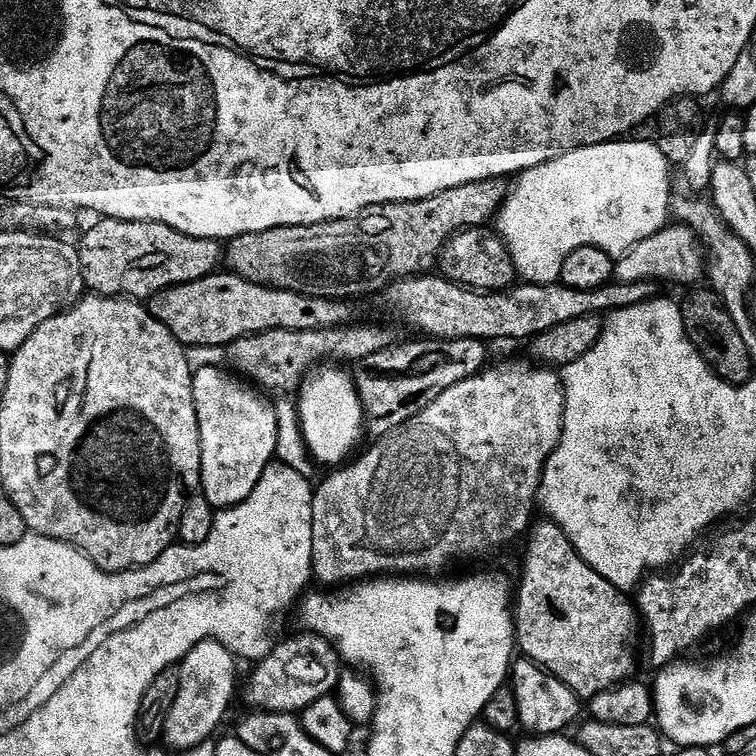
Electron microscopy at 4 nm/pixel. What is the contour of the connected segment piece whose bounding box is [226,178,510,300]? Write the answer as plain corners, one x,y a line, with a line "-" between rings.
507,179
483,180
482,182
470,182
466,186
454,186
454,190
442,190
442,194
434,194
425,200
407,200
401,204
375,204
373,208
368,208
360,212
357,216
347,216
344,220
327,220
317,224
303,224
302,226
286,226
285,228
275,228
265,232
255,232
254,234
242,234
236,236
226,244
226,268
233,276
241,276
255,284
261,284
267,288
277,288
278,290
290,290
298,294
306,294
314,298
326,298
327,300
348,300
352,296
364,296
367,292
383,293
389,284
395,280
408,280
412,276
422,276
431,273
437,267
440,254
444,250
444,245
457,236
460,232
465,232
467,228
484,228
499,213
504,201
507,200
510,191
510,184

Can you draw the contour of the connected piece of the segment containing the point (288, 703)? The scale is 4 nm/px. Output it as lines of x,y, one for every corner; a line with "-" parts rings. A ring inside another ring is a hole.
299,634
293,640
288,640
285,644
277,643
269,656
259,661
256,668
248,676
248,685
243,685
242,696
249,704
249,709
261,712
287,712
289,714
299,714
304,711
310,702
318,702
318,698
331,696
336,691
336,683
342,671
342,661
330,642
326,642
323,636
311,634

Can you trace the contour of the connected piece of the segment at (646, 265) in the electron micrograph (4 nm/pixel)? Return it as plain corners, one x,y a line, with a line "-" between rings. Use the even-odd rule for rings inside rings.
676,222
658,234
638,242
625,256
616,260
614,280
617,284
655,280
668,284
692,284
706,276
706,252
699,236
690,228

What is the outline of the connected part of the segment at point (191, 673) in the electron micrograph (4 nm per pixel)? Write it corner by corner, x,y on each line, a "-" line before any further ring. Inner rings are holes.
217,640
198,642
198,646
194,646
194,650
190,650
190,654
186,654
180,661
178,667
182,674
182,686
178,689
178,698
174,698
174,706
170,706
162,737
169,749
197,748
200,744
209,743
217,735
216,727
223,722
232,704
232,695
238,692
236,664
237,657

